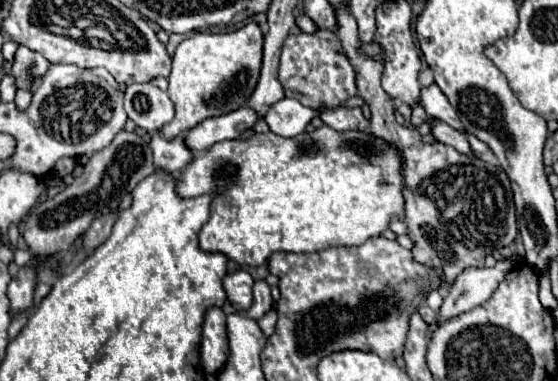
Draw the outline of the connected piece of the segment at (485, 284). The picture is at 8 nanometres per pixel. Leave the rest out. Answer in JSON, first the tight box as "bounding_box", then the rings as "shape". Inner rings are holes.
{"bounding_box":[438,257,524,321],"shape":[[[520,257],[518,263],[506,259],[498,261],[492,269],[488,267],[468,267],[464,273],[460,273],[454,283],[448,289],[448,295],[444,297],[444,303],[438,313],[438,321],[458,317],[460,313],[466,313],[478,305],[482,305],[496,287],[504,281],[504,277],[518,265],[524,263],[524,257]]]}

